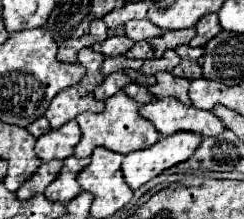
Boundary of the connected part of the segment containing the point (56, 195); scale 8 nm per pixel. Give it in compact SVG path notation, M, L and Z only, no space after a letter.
M69 157L69 161L65 161L59 177L45 189L45 197L49 201L59 201L59 203L67 203L73 197L77 197L81 193L81 187L77 185L77 173L89 163L89 159L75 159Z

